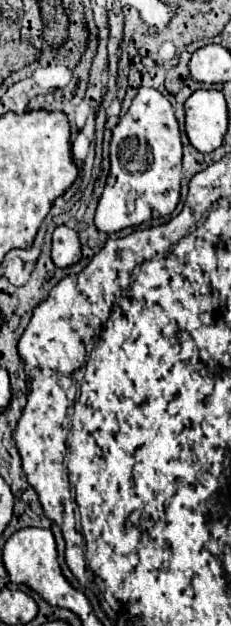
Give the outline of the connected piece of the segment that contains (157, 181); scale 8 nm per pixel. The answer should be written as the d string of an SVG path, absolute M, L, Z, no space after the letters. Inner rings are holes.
M138 88L138 94L134 96L130 110L120 118L118 126L116 126L114 132L112 132L110 164L112 164L110 176L108 176L108 180L106 180L106 188L104 188L102 196L100 196L100 202L98 202L98 208L96 208L96 218L94 218L94 224L96 224L98 230L102 230L102 232L106 232L106 234L118 232L118 230L122 230L122 228L138 226L138 224L142 224L142 222L148 222L148 220L152 218L152 212L154 212L154 210L158 210L158 214L166 216L166 214L170 214L170 212L176 208L176 204L178 204L178 200L180 200L180 180L182 180L182 142L180 142L178 122L176 122L176 118L174 118L174 108L172 108L172 104L168 102L168 98L164 98L156 88Z

